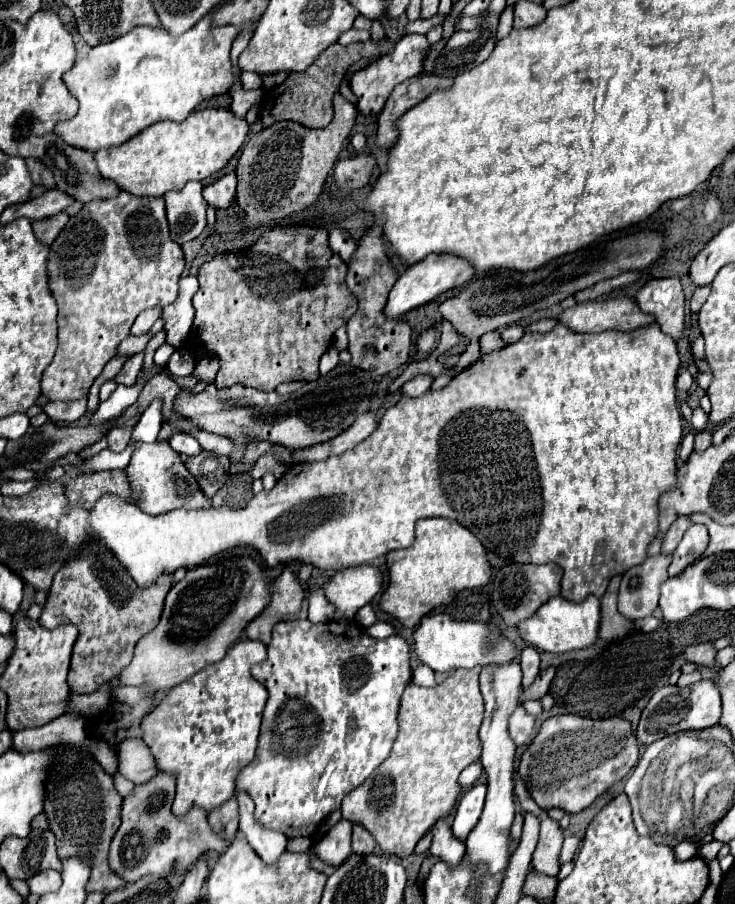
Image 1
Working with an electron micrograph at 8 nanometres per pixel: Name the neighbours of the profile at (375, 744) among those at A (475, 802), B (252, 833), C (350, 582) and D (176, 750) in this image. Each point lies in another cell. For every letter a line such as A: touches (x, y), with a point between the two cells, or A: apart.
A: apart
B: touches (255, 816)
C: touches (343, 622)
D: touches (262, 714)

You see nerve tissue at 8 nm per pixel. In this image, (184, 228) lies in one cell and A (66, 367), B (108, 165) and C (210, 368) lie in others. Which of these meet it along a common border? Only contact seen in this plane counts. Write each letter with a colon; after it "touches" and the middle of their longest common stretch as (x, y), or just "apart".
A: touches (168, 224)
B: touches (182, 187)
C: apart

